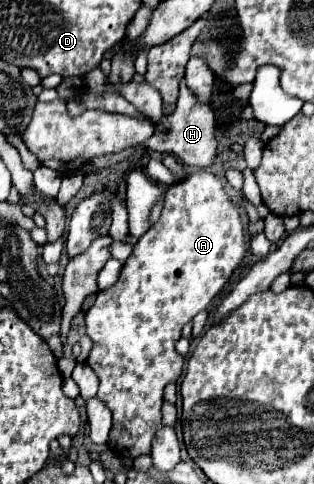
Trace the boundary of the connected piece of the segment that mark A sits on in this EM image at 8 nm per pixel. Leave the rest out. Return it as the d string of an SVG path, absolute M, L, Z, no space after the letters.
M201 169L167 189L165 207L157 225L153 225L135 243L117 283L99 291L93 307L85 315L87 335L93 339L87 365L99 377L99 399L103 399L113 413L113 429L109 437L111 445L129 449L131 457L151 453L151 439L161 427L163 389L183 371L183 357L175 351L181 329L213 301L213 297L223 289L233 271L239 267L243 257L245 231L239 205L225 193L219 177Z

